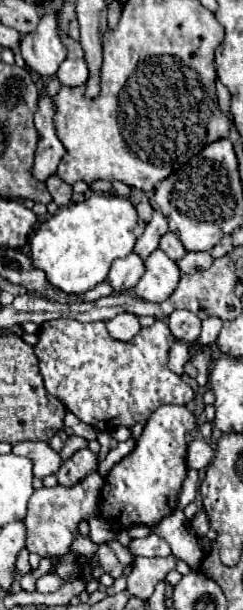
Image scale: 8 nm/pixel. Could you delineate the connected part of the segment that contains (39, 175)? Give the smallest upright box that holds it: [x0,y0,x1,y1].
[33,79,65,181]

